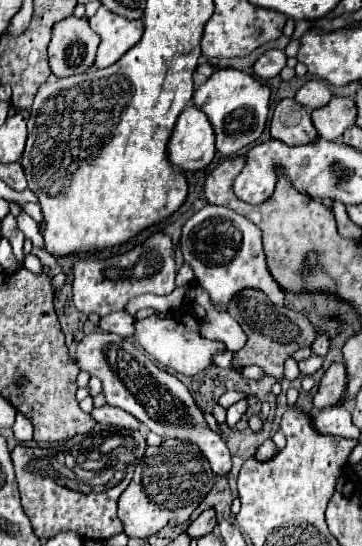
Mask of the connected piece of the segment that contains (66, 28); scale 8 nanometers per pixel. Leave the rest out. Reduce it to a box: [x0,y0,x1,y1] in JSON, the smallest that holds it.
[48,16,100,78]

